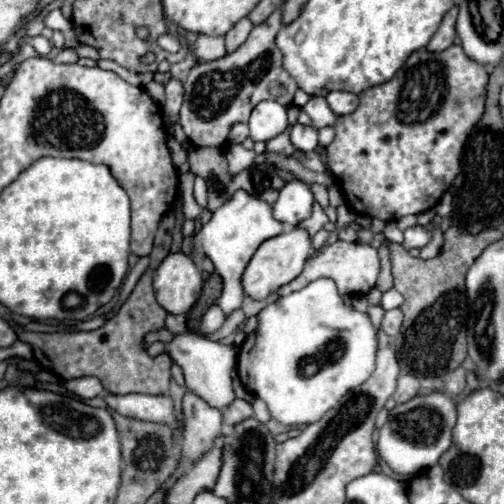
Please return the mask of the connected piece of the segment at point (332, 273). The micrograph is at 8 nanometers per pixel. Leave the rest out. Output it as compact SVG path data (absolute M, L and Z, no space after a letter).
M338 240L338 242L326 246L320 252L312 252L310 258L304 264L304 270L300 272L300 276L294 278L292 282L284 284L278 290L278 296L286 296L286 294L290 294L294 290L300 290L300 288L304 288L306 284L310 284L316 278L332 278L342 296L344 294L352 294L352 296L366 294L370 288L374 288L378 272L380 272L380 262L378 262L378 254L376 254L376 250L372 246L362 244L362 242L342 242L342 240Z

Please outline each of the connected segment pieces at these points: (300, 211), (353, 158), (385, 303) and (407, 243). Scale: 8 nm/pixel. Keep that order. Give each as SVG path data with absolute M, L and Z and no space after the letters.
M294 180L280 190L280 196L274 204L274 216L280 222L296 226L312 214L312 204L314 194L310 186L302 180Z
M450 46L438 54L426 48L416 50L390 82L364 90L360 106L348 116L338 116L334 124L336 138L326 148L328 170L342 186L350 208L372 218L398 220L408 214L420 214L438 202L460 172L460 152L468 132L484 112L486 84L486 66L468 58L462 46Z
M390 288L388 292L384 292L384 296L382 296L382 302L380 302L380 306L382 306L384 310L398 308L400 304L402 304L402 294L400 294L400 292L396 292L394 288Z
M414 226L414 228L406 228L404 230L404 248L422 248L430 242L430 232L424 230L422 226Z

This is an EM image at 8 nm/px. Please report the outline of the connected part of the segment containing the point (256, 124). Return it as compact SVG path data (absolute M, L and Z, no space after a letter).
M276 100L260 102L252 110L248 126L250 126L250 138L252 140L268 142L268 140L276 138L280 132L284 132L288 128L286 106L278 104Z

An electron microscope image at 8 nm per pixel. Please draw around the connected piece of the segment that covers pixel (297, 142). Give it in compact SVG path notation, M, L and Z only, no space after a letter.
M294 124L290 132L292 144L300 152L312 152L318 148L318 130L314 126L304 126L304 124Z

